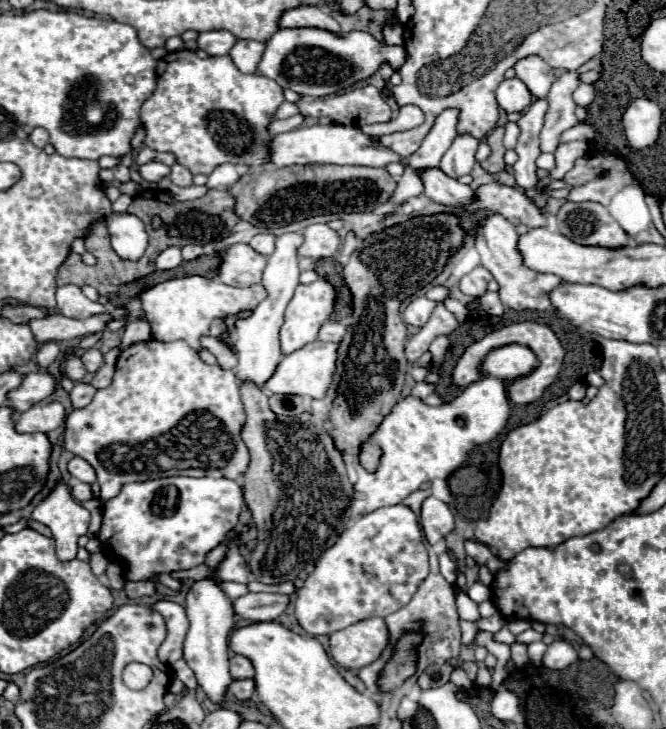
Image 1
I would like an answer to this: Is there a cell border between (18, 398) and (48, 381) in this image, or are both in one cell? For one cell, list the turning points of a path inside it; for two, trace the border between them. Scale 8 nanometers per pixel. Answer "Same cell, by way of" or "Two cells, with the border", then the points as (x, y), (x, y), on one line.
Same cell, by way of (33, 393)

